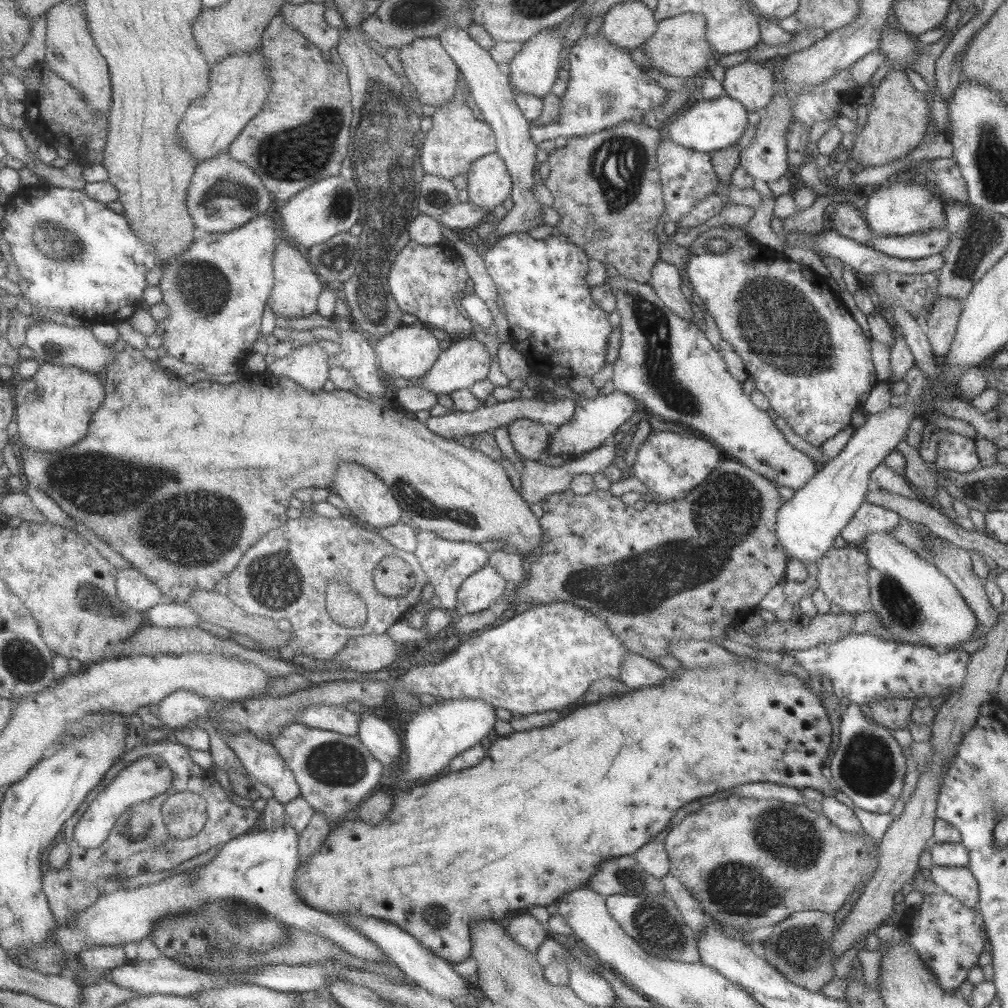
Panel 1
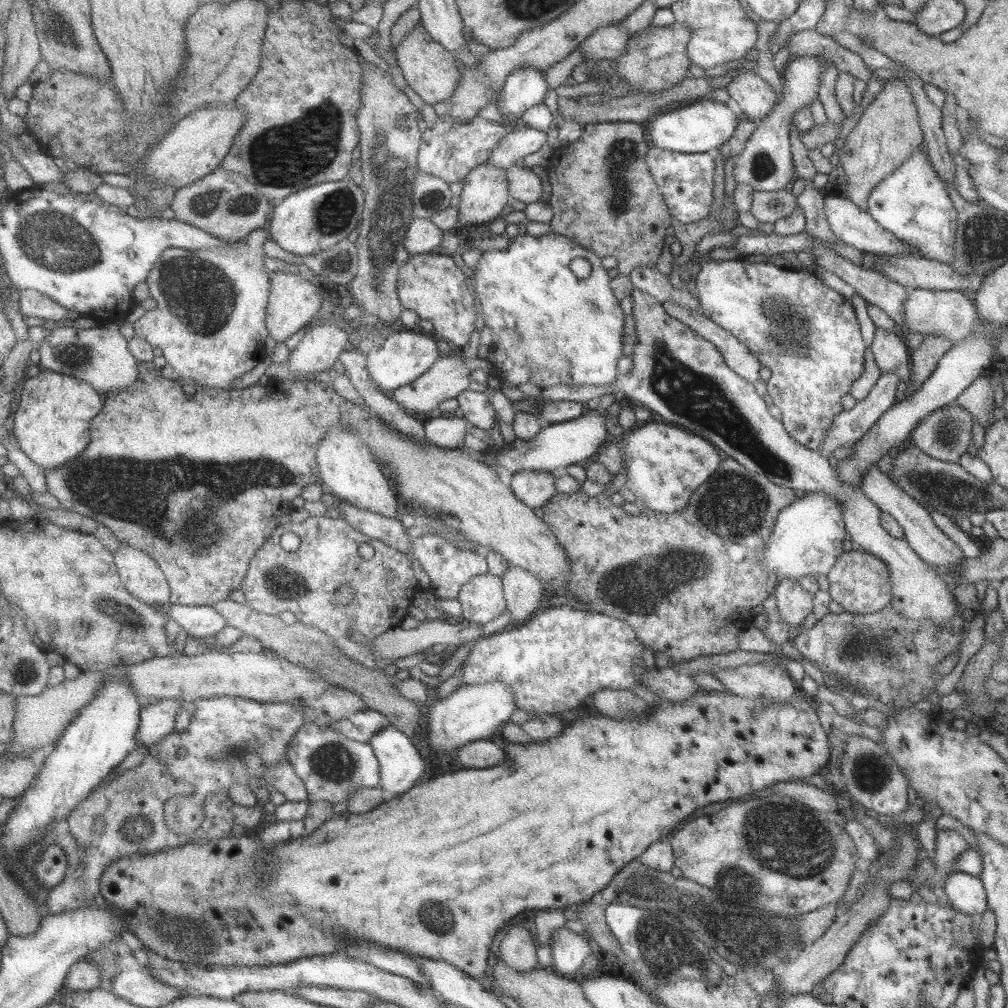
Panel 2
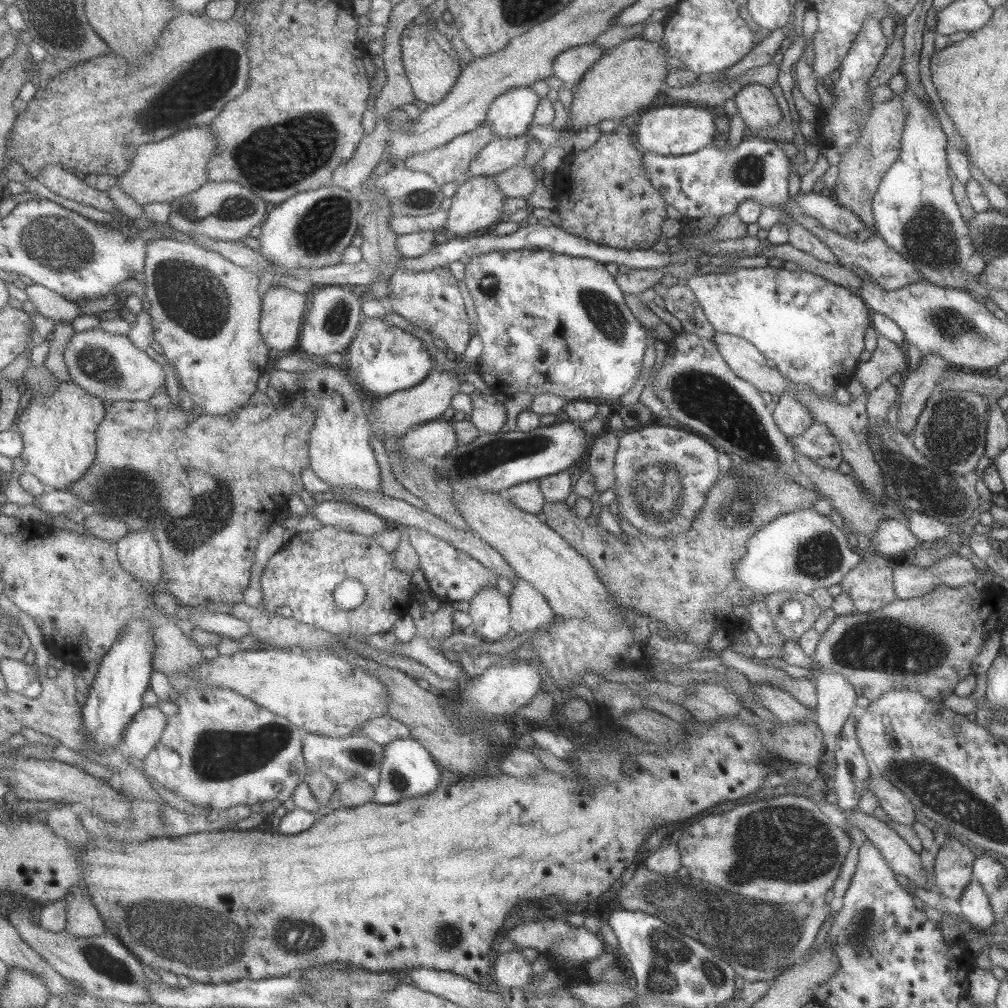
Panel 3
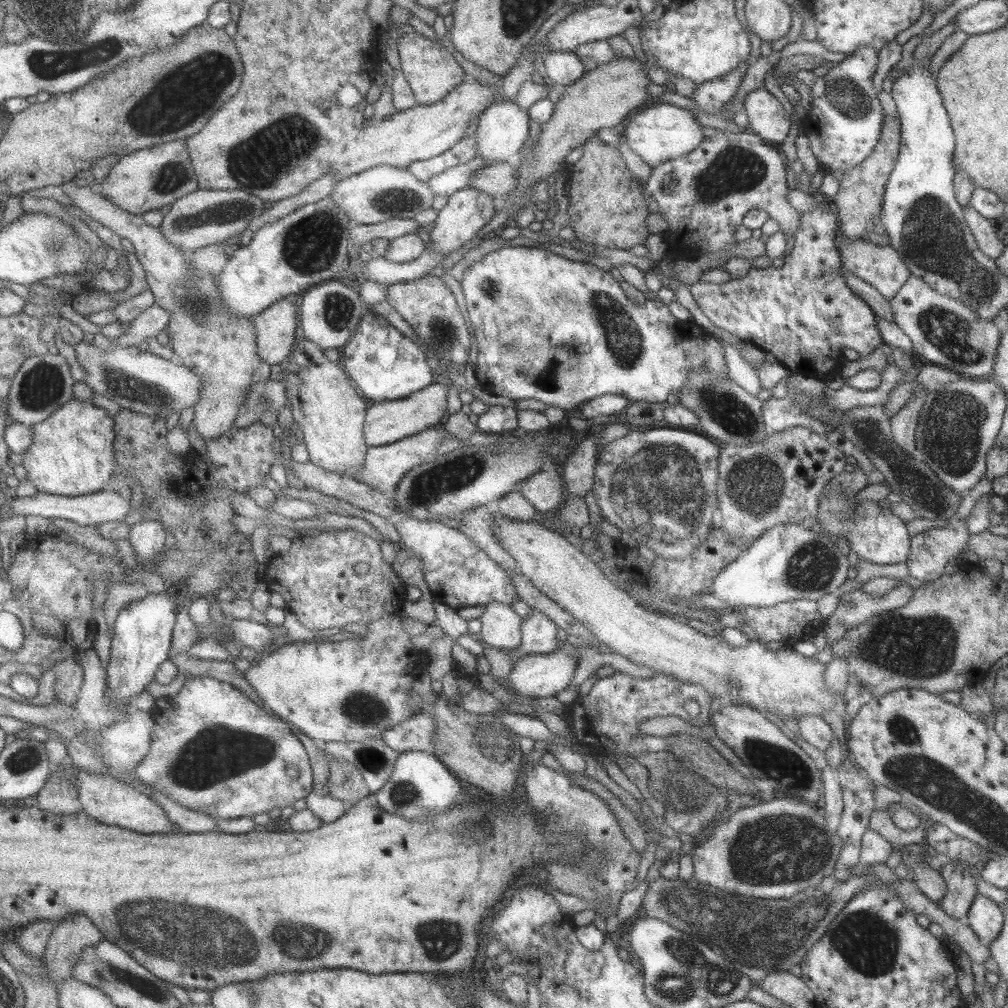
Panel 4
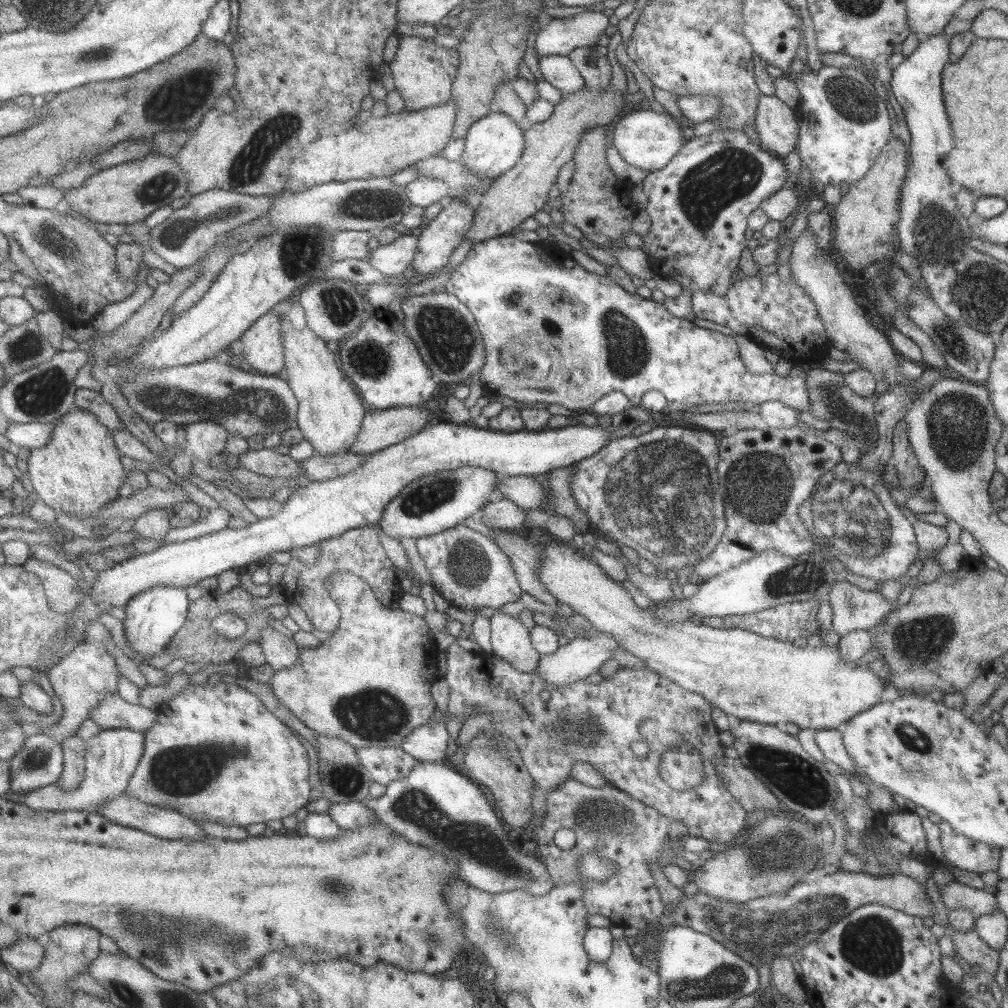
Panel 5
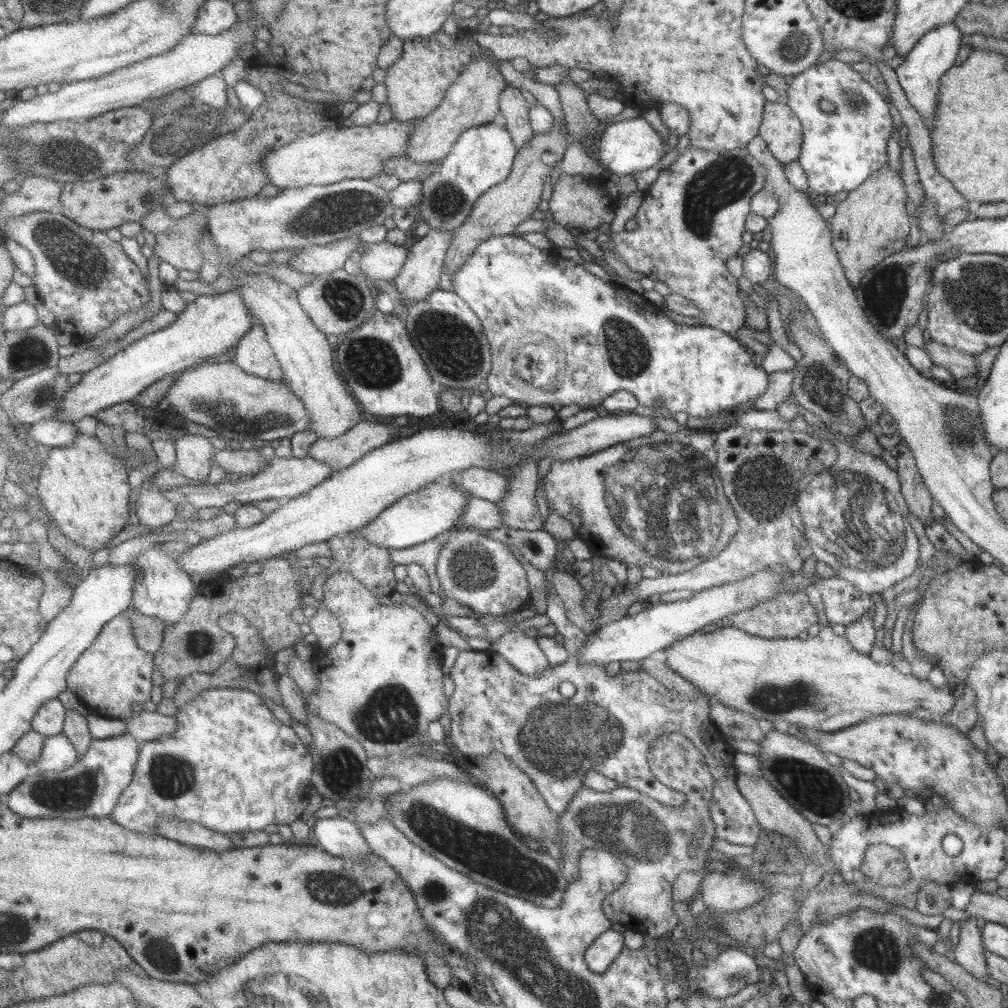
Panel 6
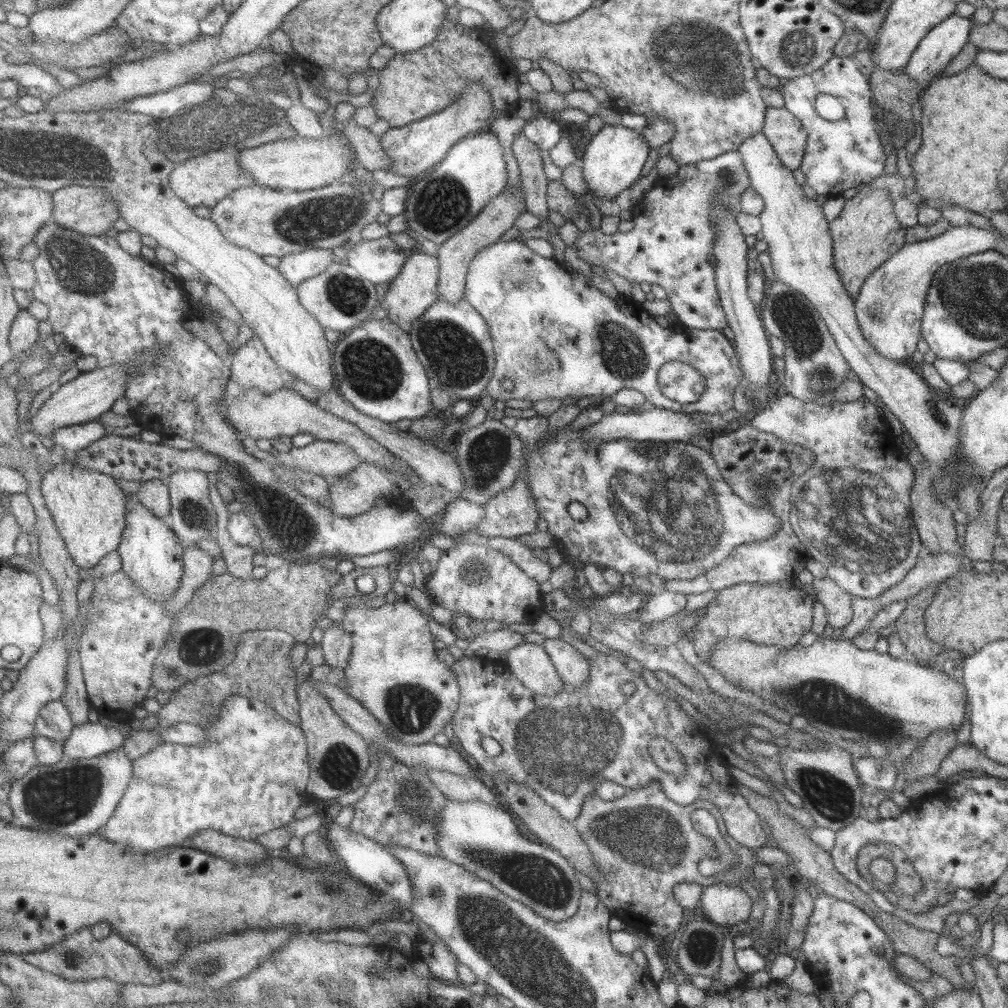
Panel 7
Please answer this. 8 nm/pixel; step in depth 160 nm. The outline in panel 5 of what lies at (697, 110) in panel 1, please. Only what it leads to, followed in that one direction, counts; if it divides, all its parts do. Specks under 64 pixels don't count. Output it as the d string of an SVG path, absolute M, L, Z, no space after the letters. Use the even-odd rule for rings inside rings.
M640 109L625 115L621 114L616 119L612 133L609 146L613 146L627 164L646 173L665 167L686 141L683 139L679 121L669 113L661 114L652 109Z

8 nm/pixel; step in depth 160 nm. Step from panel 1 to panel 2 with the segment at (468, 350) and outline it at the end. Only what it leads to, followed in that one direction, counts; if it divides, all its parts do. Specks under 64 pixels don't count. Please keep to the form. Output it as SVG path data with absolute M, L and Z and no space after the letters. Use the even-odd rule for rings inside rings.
M458 350L455 355L438 358L434 365L431 365L421 377L411 381L405 386L400 386L391 393L391 398L395 399L403 410L409 414L429 414L432 408L444 400L455 399L462 390L468 388L471 381L470 369L463 364L462 350Z

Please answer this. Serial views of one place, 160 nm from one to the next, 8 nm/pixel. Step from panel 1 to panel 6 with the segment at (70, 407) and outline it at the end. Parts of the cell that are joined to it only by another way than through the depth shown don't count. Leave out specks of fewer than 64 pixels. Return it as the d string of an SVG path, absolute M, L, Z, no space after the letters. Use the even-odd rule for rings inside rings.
M79 433L73 444L49 448L48 457L39 462L39 496L61 533L93 553L107 548L107 543L132 522L129 498L133 490L127 471L128 466L97 437Z

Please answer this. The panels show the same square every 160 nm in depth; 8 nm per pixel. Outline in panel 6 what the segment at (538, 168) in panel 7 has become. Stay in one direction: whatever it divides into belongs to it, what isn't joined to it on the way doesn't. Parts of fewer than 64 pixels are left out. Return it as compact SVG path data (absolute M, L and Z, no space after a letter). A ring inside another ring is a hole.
M506 86L499 94L498 105L499 121L509 131L515 150L521 150L532 135L528 117L529 104L521 96L519 89Z

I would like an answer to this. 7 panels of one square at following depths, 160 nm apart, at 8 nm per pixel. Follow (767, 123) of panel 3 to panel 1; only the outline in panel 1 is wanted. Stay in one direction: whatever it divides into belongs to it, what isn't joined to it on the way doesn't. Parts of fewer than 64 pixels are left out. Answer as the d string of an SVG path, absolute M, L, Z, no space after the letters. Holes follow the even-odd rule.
M744 61L724 71L724 94L748 111L761 115L774 94L774 79L767 67L762 63Z

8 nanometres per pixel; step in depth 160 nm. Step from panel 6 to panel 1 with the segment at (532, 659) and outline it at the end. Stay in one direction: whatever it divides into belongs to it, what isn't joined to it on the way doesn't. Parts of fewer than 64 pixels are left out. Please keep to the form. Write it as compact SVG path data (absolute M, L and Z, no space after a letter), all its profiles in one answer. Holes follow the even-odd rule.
M488 565L473 573L464 581L457 592L453 613L456 616L471 614L486 609L503 594L505 580Z

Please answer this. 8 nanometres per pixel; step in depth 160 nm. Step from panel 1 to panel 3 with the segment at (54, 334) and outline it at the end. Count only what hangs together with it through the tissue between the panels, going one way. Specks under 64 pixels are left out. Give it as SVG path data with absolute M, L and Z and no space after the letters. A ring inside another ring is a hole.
M99 329L75 333L64 348L64 364L71 380L104 401L150 401L159 389L165 387L165 370L147 352L141 350L128 335L113 334Z

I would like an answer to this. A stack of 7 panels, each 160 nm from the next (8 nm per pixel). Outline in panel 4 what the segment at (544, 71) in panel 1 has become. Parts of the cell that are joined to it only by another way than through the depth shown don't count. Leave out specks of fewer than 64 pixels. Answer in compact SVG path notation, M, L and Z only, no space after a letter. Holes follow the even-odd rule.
M507 99L505 102L496 101L485 108L478 116L476 131L476 156L483 158L483 162L505 162L515 159L515 155L527 139L527 124L530 118L528 114L514 100Z

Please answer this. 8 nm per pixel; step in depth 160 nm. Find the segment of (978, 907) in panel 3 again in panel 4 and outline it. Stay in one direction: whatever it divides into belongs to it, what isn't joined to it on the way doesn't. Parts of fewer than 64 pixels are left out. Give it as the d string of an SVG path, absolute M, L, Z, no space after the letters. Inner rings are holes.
M977 894L966 910L964 922L969 925L980 942L987 945L999 934L1003 919L1002 909L996 903Z

